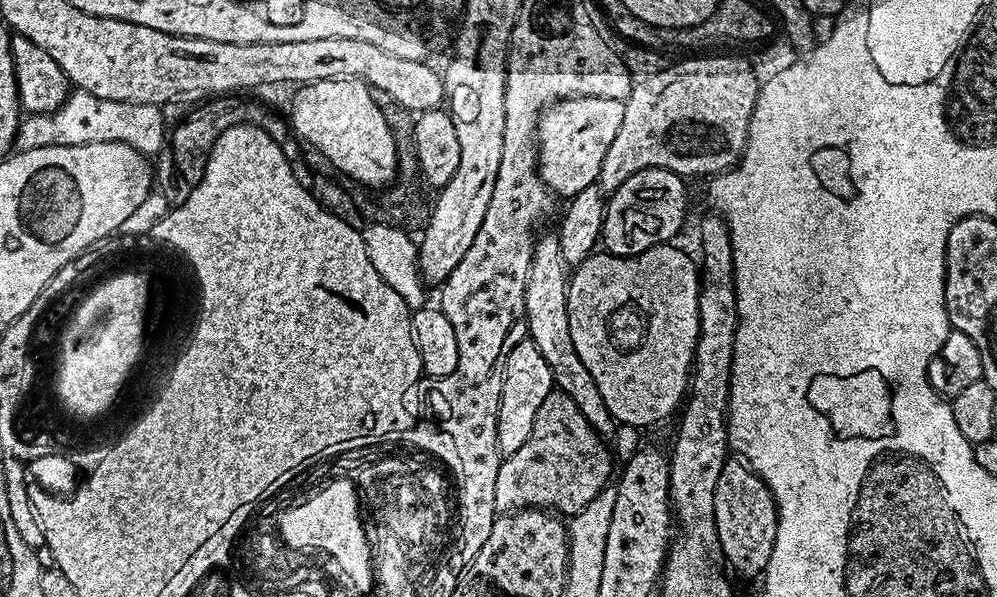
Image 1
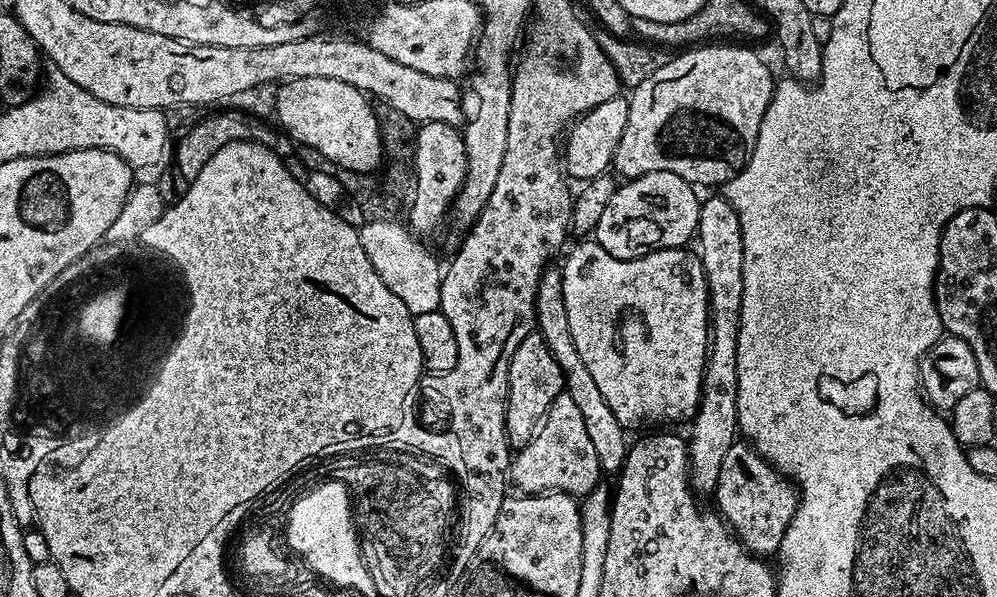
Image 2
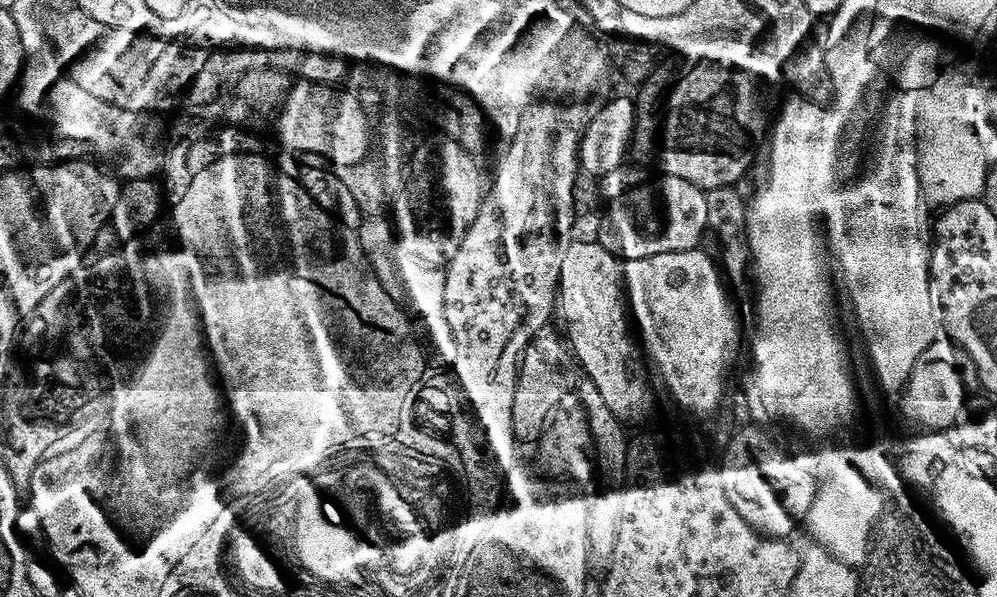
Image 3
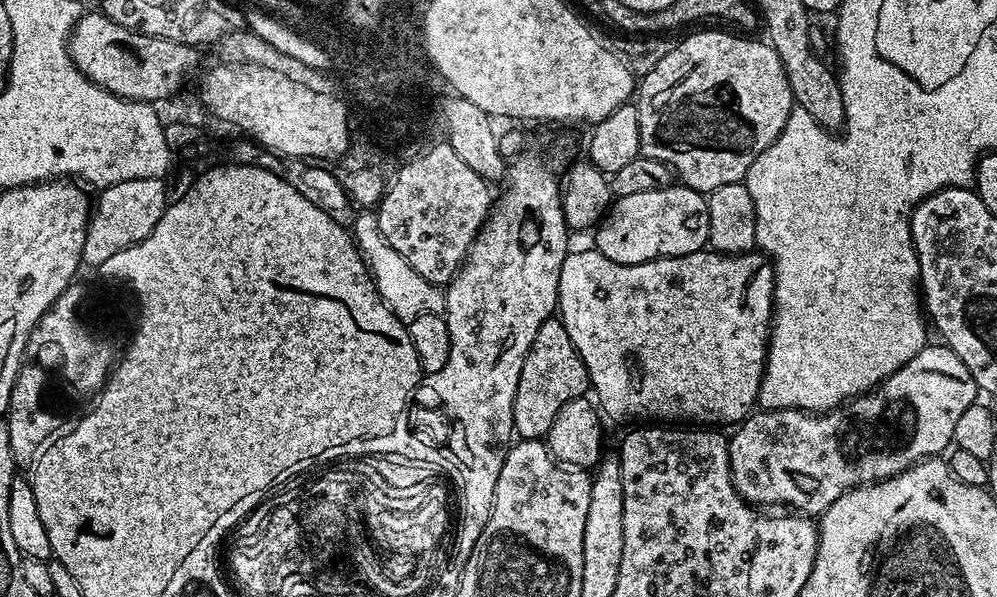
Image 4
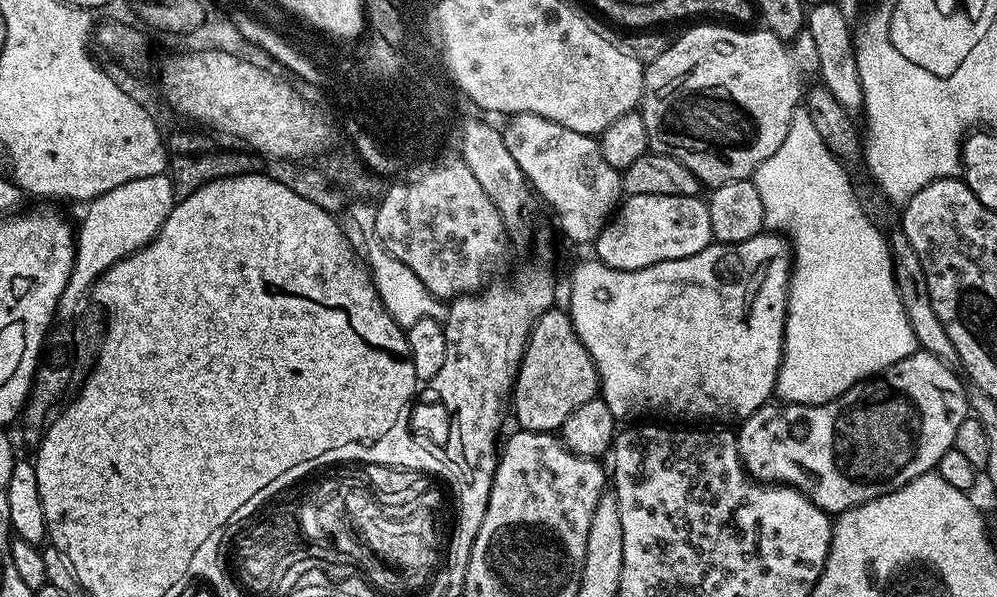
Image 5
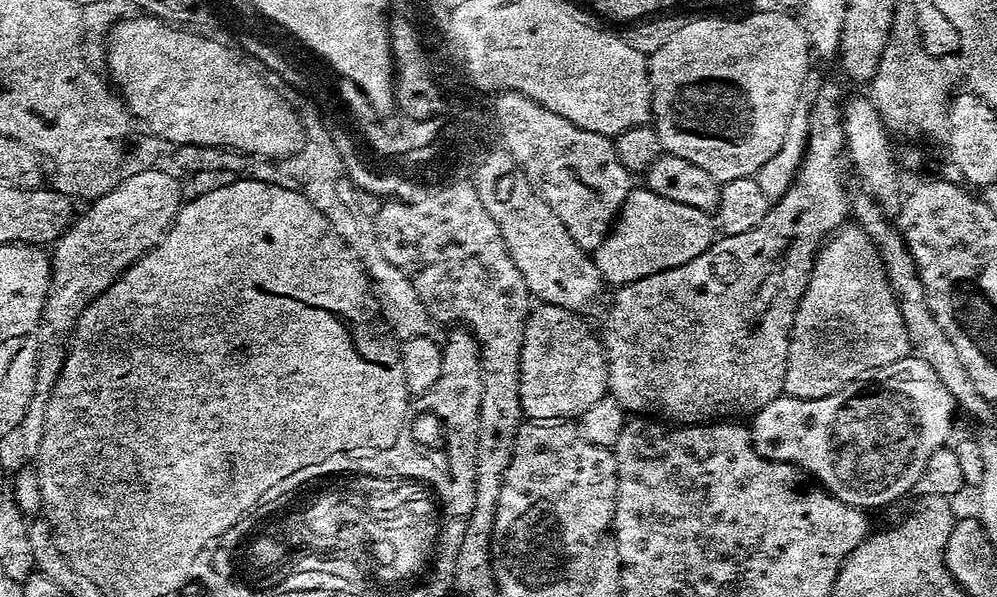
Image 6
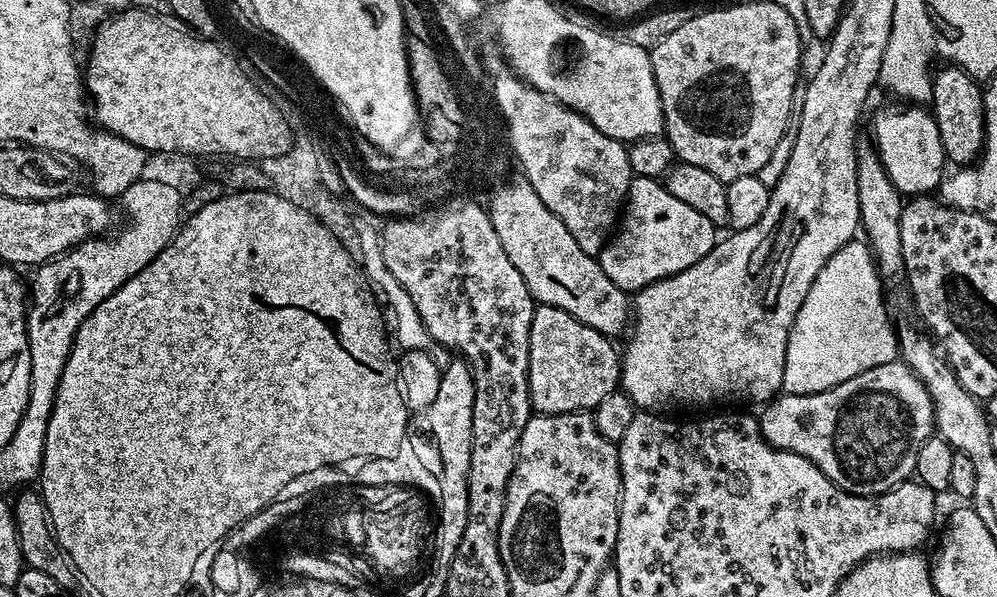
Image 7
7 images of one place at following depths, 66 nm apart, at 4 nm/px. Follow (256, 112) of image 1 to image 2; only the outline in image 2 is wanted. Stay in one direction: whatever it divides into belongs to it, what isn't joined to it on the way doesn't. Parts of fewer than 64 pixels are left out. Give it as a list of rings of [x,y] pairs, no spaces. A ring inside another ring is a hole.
[[[233,110],[216,111],[220,112],[214,113],[213,116],[206,117],[205,120],[198,121],[177,144],[175,141],[175,171],[181,172],[182,175],[191,182],[195,176],[202,174],[202,166],[206,166],[206,162],[210,162],[210,158],[214,158],[214,154],[218,154],[218,150],[222,146],[226,146],[235,140],[253,140],[262,146],[266,146],[274,154],[278,154],[278,158],[288,167],[290,174],[294,174],[294,178],[307,181],[309,169],[307,167],[304,168],[303,162],[296,157],[298,148],[291,136],[281,134],[275,127],[272,129],[271,126],[268,125],[268,122],[265,122],[259,116],[251,116],[247,114],[247,112]]]

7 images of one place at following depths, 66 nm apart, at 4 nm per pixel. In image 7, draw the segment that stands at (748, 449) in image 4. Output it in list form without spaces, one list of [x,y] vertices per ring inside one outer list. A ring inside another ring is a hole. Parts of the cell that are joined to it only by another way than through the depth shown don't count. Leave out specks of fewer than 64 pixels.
[[[900,358],[862,370],[862,374],[843,380],[825,392],[811,392],[805,396],[793,392],[777,395],[763,408],[764,413],[758,416],[760,432],[772,447],[806,458],[818,466],[830,482],[855,496],[880,496],[911,481],[920,445],[933,436],[936,423],[936,409],[928,388]]]

